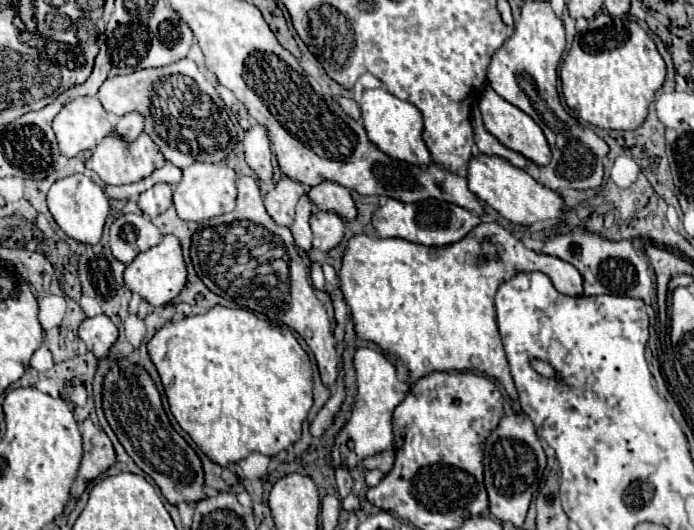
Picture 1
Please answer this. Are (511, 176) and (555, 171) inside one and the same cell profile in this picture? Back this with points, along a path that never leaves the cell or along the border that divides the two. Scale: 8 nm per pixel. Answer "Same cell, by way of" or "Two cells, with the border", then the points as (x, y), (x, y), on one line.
Two cells, with the border (481, 154), (501, 157), (501, 159), (505, 159), (505, 161), (514, 165), (517, 169), (524, 169), (543, 187), (561, 192)

